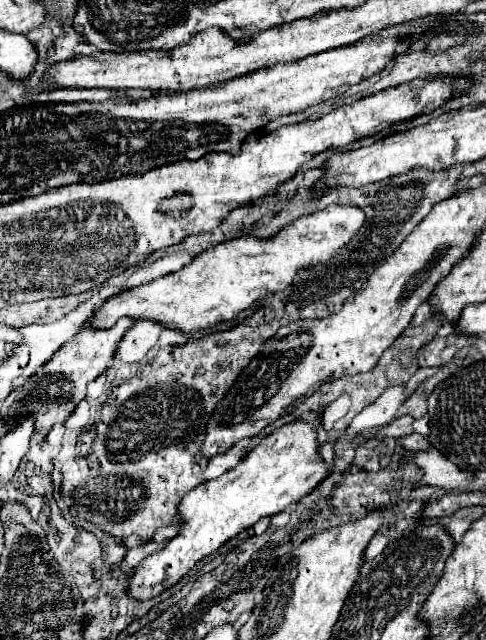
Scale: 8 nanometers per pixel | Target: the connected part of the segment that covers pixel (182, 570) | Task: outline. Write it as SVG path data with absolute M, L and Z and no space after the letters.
M304 420L286 424L268 438L262 438L236 468L190 490L178 504L178 516L182 522L178 534L162 550L152 552L138 564L132 580L128 582L130 596L134 600L156 598L180 582L198 560L216 552L230 538L254 526L260 518L278 514L290 504L300 502L330 472L330 464L322 458L320 448L322 444L314 424Z

